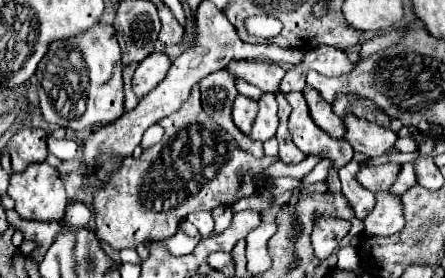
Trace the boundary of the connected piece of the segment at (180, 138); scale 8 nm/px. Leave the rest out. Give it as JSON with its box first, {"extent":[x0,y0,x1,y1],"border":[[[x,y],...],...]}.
{"extent":[93,85,279,249],"border":[[[199,85],[191,89],[189,99],[181,105],[179,111],[159,121],[165,129],[165,135],[159,143],[145,149],[137,159],[125,159],[119,169],[109,173],[107,181],[93,191],[93,217],[97,225],[97,237],[105,243],[113,245],[115,249],[137,247],[139,243],[147,241],[161,241],[177,231],[179,221],[189,215],[191,211],[199,209],[215,209],[221,205],[235,205],[239,199],[253,195],[257,189],[265,187],[265,169],[279,161],[279,157],[261,157],[255,159],[253,155],[241,151],[235,139],[225,133],[215,121],[211,121],[199,101]]]}

